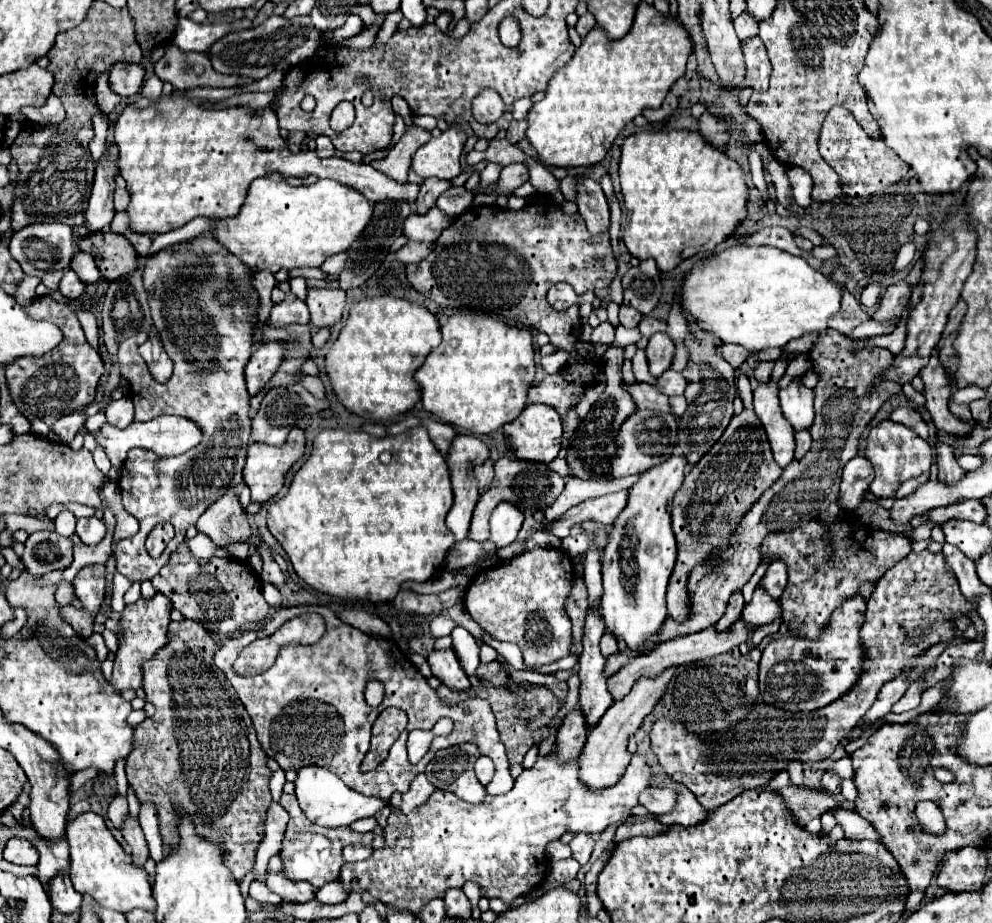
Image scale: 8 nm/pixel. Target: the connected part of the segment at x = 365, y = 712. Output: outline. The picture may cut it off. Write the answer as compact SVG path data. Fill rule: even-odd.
M324 606L280 608L280 612L262 628L244 632L232 640L222 640L220 650L214 654L214 664L234 686L238 698L254 722L262 748L280 764L282 770L298 772L306 766L320 766L340 776L346 786L358 790L360 794L382 796L382 800L390 800L392 792L406 792L414 776L426 768L436 750L472 742L478 744L480 753L492 758L496 766L492 782L486 786L488 794L506 794L506 790L514 786L510 762L506 750L502 750L504 744L500 742L494 714L486 700L474 698L456 706L442 704L436 696L436 690L426 684L426 678L406 658L394 640L368 636L362 630L344 624L332 610ZM304 612L316 612L326 622L326 634L316 644L282 648L274 666L252 678L240 678L232 672L232 662L238 658L244 646L274 634L286 620ZM368 680L378 680L384 684L384 700L378 708L370 708L364 700L364 688ZM388 706L400 706L408 714L408 726L392 744L388 758L372 772L362 772L360 764L370 750L370 728L378 714ZM440 718L450 718L454 722L452 732L448 736L436 736L420 764L410 764L406 754L408 734L412 730L432 730Z

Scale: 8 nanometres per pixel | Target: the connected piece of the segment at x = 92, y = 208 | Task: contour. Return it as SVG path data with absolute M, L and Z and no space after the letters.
M108 156L100 158L96 164L96 176L92 194L86 208L86 228L90 232L102 232L104 228L110 230L110 222L114 218L112 206L112 192L114 192L114 174L118 174L118 164L110 162Z

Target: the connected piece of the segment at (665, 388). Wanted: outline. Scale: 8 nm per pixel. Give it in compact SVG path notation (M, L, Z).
M666 370L660 378L658 378L658 390L662 390L666 396L676 396L676 394L684 394L688 382L686 378L676 372L676 370Z

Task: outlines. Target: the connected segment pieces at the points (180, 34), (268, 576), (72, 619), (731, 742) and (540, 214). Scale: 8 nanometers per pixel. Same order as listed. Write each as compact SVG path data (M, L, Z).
M178 18L172 46L182 52L206 52L206 48L210 48L214 40L222 38L224 32L230 32L228 24L200 24L190 18Z
M264 542L260 544L260 552L262 552L262 560L264 560L262 580L264 580L264 582L270 582L270 584L274 584L274 586L284 586L284 584L286 584L286 578L284 578L282 570L278 568L278 564L270 558L268 548L266 548L266 544L264 544Z
M111 597L104 599L100 610L98 610L96 614L76 610L76 608L72 608L72 606L60 606L60 618L62 618L64 622L68 622L80 638L86 640L86 638L92 634L92 626L94 626L95 617L105 606L110 606L110 602Z
M910 552L878 580L868 598L866 622L860 630L862 644L866 644L866 672L846 696L820 710L796 714L782 712L768 704L756 704L748 718L734 730L704 738L690 736L684 726L664 718L652 726L652 750L664 766L664 772L676 782L686 784L706 810L720 808L742 790L758 788L766 784L772 774L786 770L788 760L796 758L802 762L814 762L828 758L842 740L842 736L838 736L838 724L842 724L842 728L852 728L874 704L882 684L894 678L914 652L922 652L922 648L930 648L942 640L952 640L954 634L944 632L942 626L952 624L956 616L974 608L976 606L972 602L962 598L958 582L944 562L942 552Z
M548 196L538 198L536 202L530 202L530 206L518 212L504 212L504 210L498 210L498 206L482 206L482 208L470 208L470 210L474 212L454 218L452 224L442 230L442 234L434 242L432 252L424 260L420 260L418 264L406 266L408 282L414 286L414 290L432 298L440 306L454 308L462 314L500 318L510 326L522 324L526 328L536 328L546 332L556 352L566 352L570 358L560 372L548 374L540 384L530 386L528 402L548 404L560 416L566 416L584 398L584 392L592 386L596 374L602 372L602 366L592 362L590 358L580 356L580 352L576 350L576 342L580 340L578 306L570 306L568 310L558 312L548 304L546 292L550 290L550 286L558 282L568 282L576 290L576 294L584 294L586 290L594 290L598 286L608 286L616 276L616 260L610 248L610 236L608 234L590 236L590 232L586 230L584 218L580 214L574 214L574 216L562 214L560 208Z

